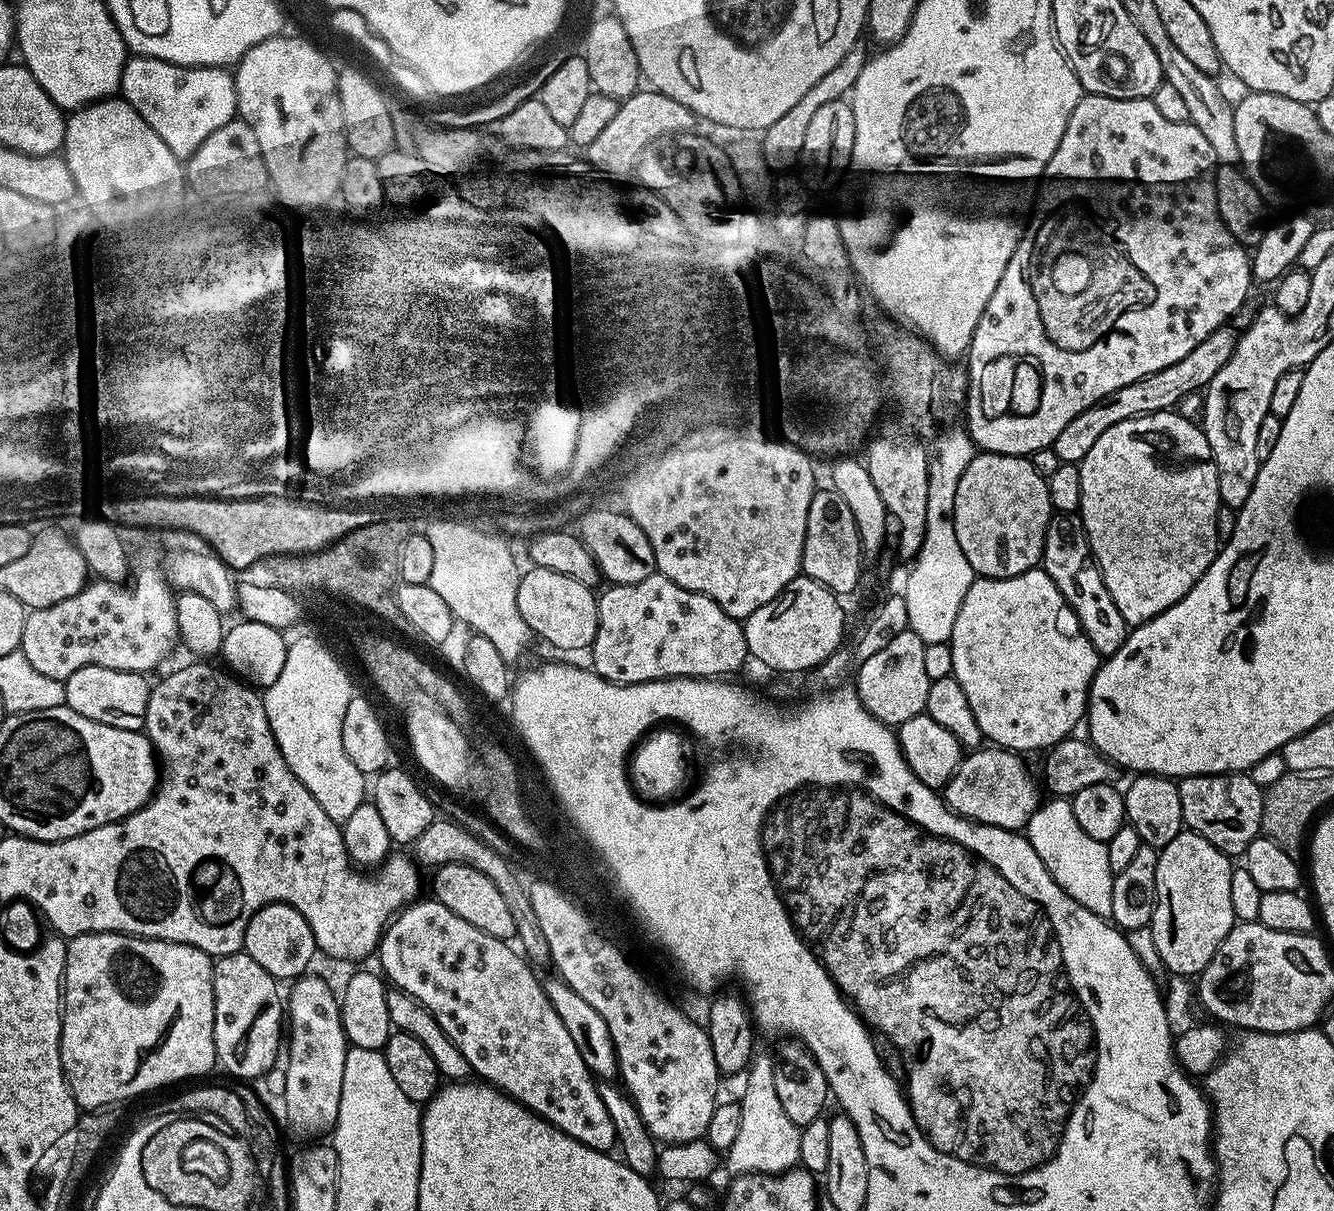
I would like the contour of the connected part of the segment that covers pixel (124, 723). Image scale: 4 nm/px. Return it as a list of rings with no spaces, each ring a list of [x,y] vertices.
[[[82,666],[82,670],[74,670],[74,674],[70,674],[70,678],[64,681],[64,703],[78,714],[82,714],[82,718],[138,732],[143,729],[146,718],[150,691],[148,679],[147,675],[138,672],[110,670],[106,666]]]

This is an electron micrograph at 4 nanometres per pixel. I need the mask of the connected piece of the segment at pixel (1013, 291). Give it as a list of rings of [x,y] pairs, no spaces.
[[[1091,94],[1081,95],[1078,106],[1074,106],[1074,114],[1070,114],[1070,122],[1062,134],[1062,142],[1058,142],[1058,150],[1054,150],[1054,158],[1050,158],[1050,162],[1044,171],[1042,177],[1044,189],[1040,192],[1040,201],[1037,204],[1035,201],[1034,211],[1027,221],[1026,227],[1023,229],[1018,246],[1014,250],[1014,254],[1010,258],[1010,262],[1006,266],[1006,270],[1002,274],[1002,278],[998,282],[994,294],[990,294],[990,298],[984,301],[984,313],[982,314],[982,318],[978,318],[976,329],[972,335],[972,344],[966,353],[968,394],[963,415],[966,419],[968,418],[968,425],[966,425],[967,434],[980,452],[993,452],[994,454],[1002,454],[1003,456],[1022,456],[1028,458],[1038,450],[1053,447],[1058,434],[1062,434],[1062,430],[1066,430],[1066,425],[1073,418],[1078,418],[1078,414],[1082,414],[1082,410],[1094,406],[1102,398],[1114,394],[1114,390],[1122,390],[1122,386],[1130,386],[1130,382],[1138,382],[1142,378],[1146,378],[1146,374],[1154,374],[1158,370],[1166,370],[1166,366],[1174,366],[1174,362],[1182,362],[1182,358],[1186,358],[1186,354],[1190,354],[1190,350],[1194,350],[1194,346],[1198,346],[1198,342],[1210,338],[1210,334],[1214,334],[1214,330],[1218,330],[1222,325],[1229,323],[1232,315],[1239,308],[1245,307],[1247,300],[1244,299],[1248,296],[1248,287],[1254,284],[1252,261],[1249,253],[1244,253],[1247,252],[1245,245],[1239,244],[1232,237],[1230,230],[1226,230],[1226,226],[1218,214],[1218,206],[1216,205],[1217,167],[1218,161],[1214,150],[1206,142],[1206,137],[1198,130],[1198,126],[1191,122],[1183,124],[1182,122],[1170,122],[1167,118],[1162,118],[1162,114],[1158,111],[1158,106],[1154,106],[1151,98],[1139,100],[1138,98],[1106,98],[1105,96],[1093,96]]]

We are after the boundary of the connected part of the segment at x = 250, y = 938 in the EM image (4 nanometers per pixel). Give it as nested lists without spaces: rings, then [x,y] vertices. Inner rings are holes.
[[[266,904],[250,918],[242,951],[254,958],[254,962],[275,976],[277,981],[292,982],[309,971],[308,963],[311,962],[312,955],[317,955],[318,949],[306,918],[302,918],[298,910],[289,904]]]

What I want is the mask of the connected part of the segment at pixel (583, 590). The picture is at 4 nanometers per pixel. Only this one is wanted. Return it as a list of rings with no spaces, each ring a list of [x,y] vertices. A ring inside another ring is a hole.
[[[529,567],[521,575],[518,586],[518,611],[526,620],[533,637],[541,638],[564,652],[576,652],[579,648],[591,649],[598,630],[597,593],[589,585],[578,582],[558,570]]]

